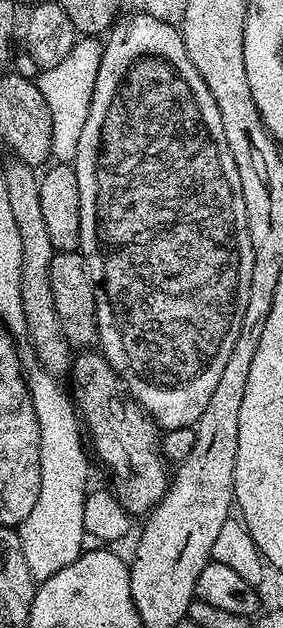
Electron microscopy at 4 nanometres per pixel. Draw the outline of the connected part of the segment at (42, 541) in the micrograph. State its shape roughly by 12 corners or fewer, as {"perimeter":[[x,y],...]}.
{"perimeter":[[26,377],[42,488],[20,523],[41,583],[82,553],[89,451],[71,393]]}

